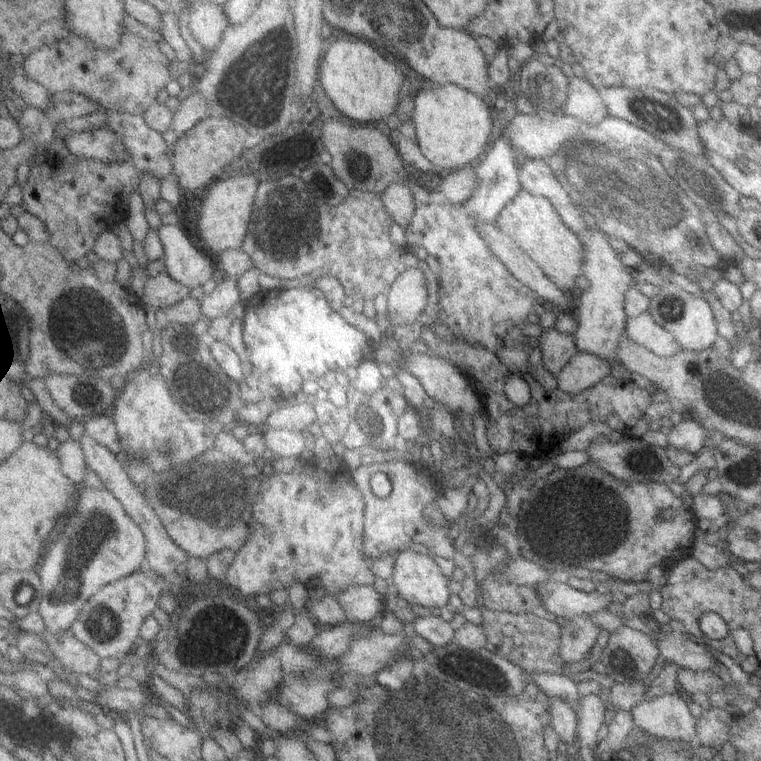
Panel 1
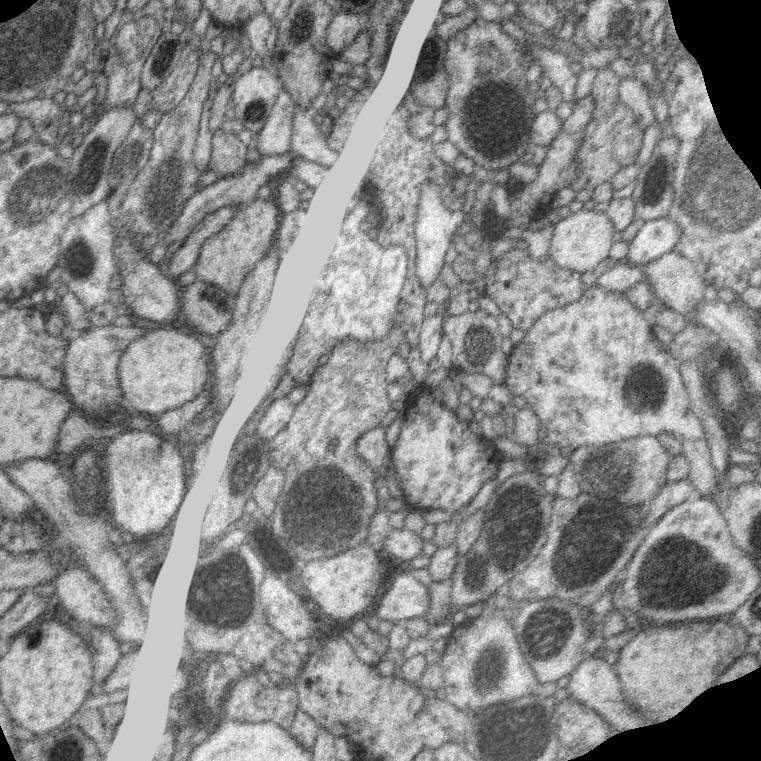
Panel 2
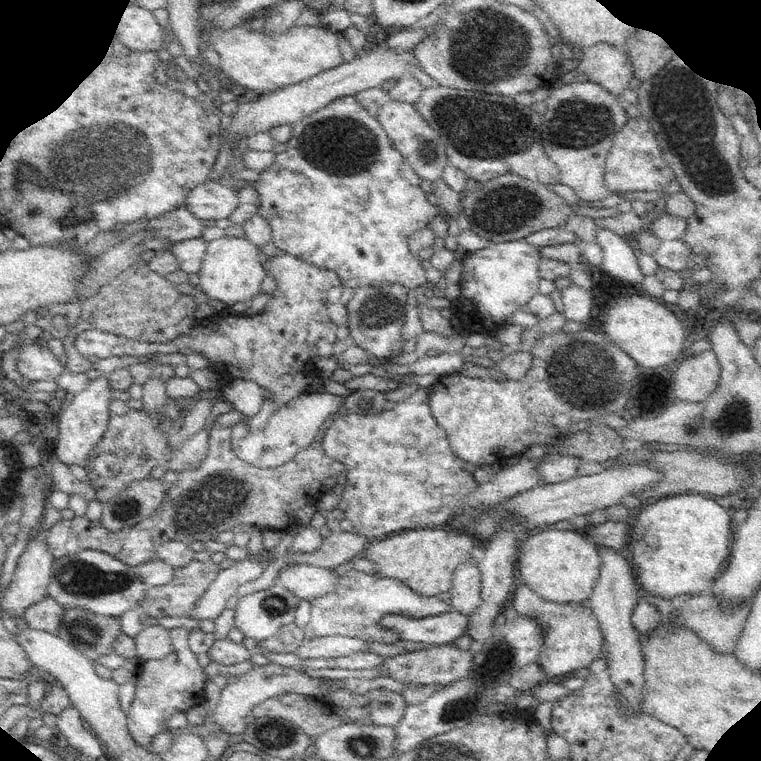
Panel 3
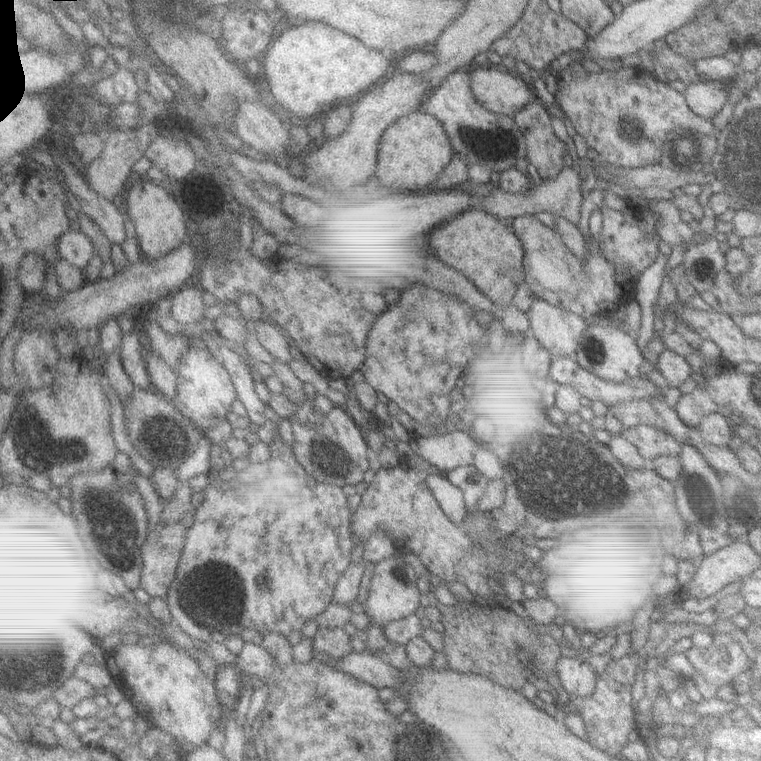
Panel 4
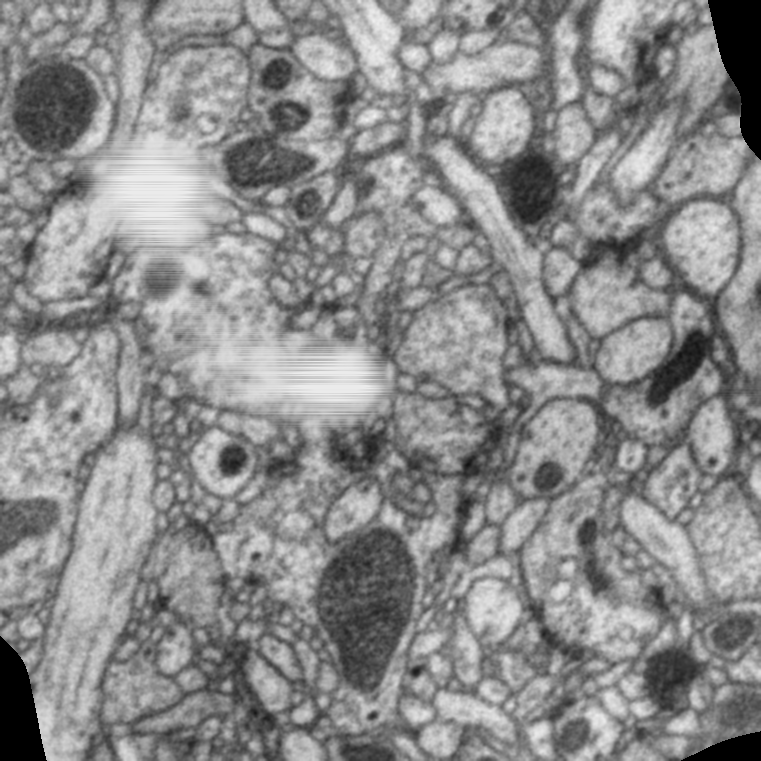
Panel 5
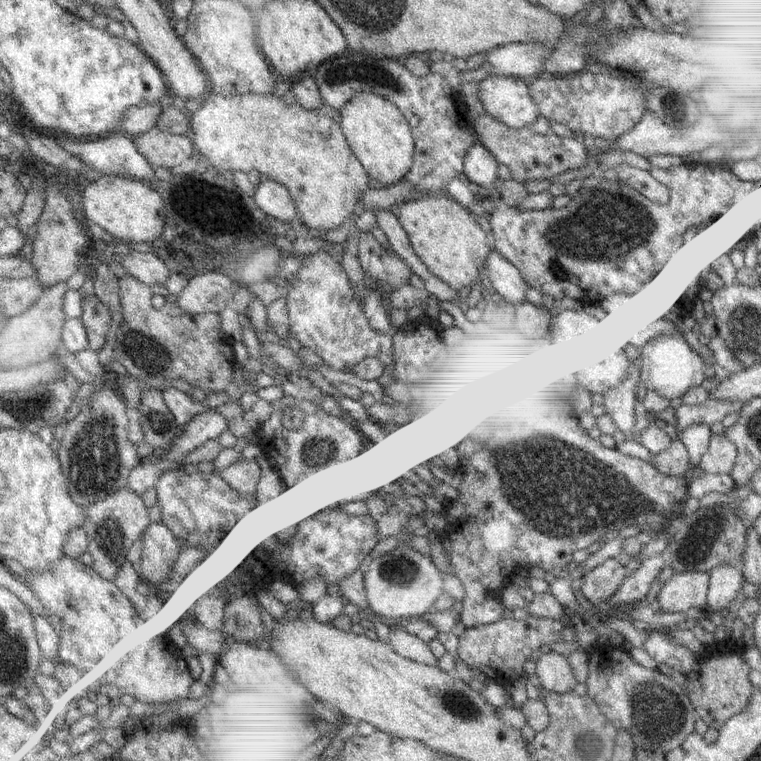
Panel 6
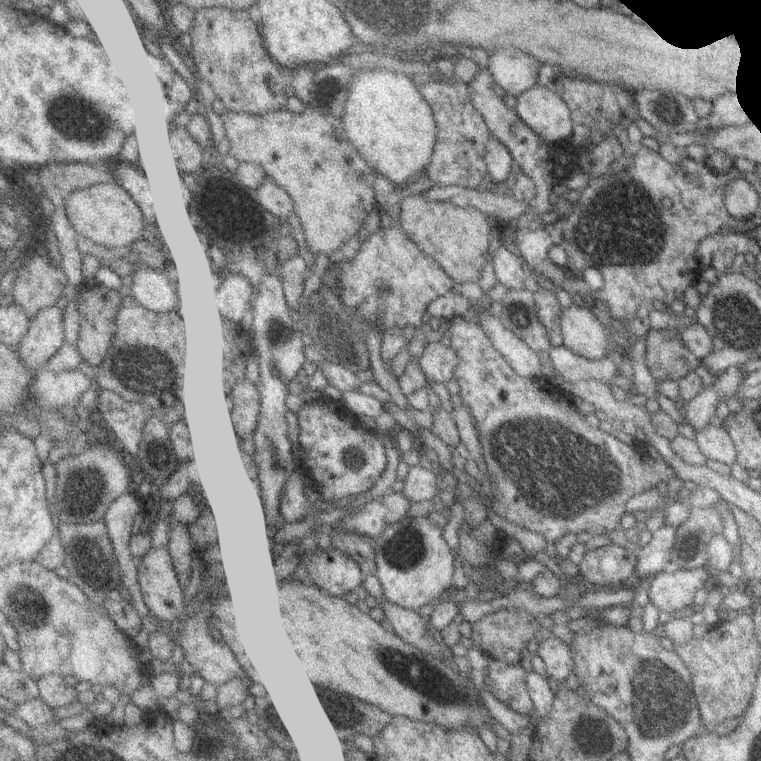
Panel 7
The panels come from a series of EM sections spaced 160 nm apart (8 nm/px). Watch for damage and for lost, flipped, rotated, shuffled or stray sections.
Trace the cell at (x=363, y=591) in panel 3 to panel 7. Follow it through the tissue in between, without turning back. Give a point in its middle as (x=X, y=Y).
(x=620, y=224)

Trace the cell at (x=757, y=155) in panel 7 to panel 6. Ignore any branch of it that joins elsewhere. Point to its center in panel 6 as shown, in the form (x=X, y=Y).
(x=652, y=136)

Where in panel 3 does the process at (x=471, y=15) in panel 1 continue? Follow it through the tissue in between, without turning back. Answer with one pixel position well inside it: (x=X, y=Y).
(x=721, y=708)

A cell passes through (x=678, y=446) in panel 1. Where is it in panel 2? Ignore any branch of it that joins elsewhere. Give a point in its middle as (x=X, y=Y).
(x=342, y=30)

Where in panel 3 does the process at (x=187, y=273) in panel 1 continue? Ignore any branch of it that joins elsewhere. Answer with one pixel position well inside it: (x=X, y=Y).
(x=619, y=263)

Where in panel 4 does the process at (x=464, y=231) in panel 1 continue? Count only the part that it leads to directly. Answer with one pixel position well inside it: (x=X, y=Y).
(x=416, y=356)

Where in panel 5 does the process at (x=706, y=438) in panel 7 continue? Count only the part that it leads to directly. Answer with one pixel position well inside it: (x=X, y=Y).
(x=438, y=739)

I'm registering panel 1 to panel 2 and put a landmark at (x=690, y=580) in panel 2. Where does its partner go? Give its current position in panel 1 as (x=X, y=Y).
(x=78, y=534)

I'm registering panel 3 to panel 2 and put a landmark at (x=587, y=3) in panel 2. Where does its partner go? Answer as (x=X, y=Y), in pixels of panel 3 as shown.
(x=17, y=391)

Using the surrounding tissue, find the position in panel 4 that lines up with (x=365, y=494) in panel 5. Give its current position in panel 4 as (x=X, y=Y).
(x=453, y=454)

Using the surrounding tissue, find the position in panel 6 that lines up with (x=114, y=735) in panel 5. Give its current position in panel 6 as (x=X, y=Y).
(x=631, y=760)

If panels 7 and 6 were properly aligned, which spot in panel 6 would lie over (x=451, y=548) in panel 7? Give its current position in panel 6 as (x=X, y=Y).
(x=444, y=565)

